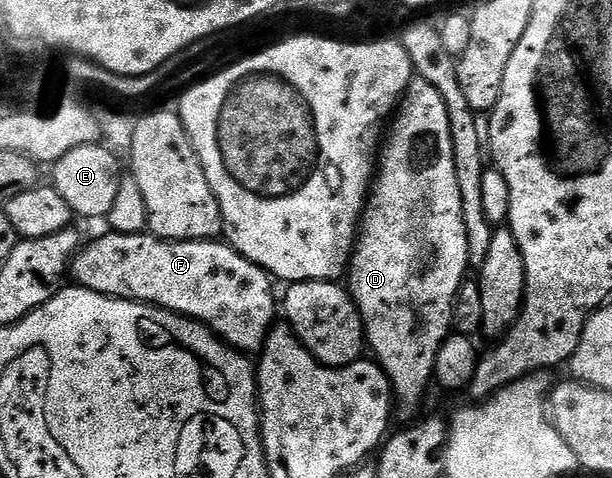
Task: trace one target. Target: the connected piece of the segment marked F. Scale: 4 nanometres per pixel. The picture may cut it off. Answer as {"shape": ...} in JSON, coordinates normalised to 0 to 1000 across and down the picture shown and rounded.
{"shape":[[[176,483],[175,494],[162,494],[157,502],[149,502],[134,513],[129,525],[116,540],[113,577],[127,600],[144,603],[167,619],[185,619],[190,628],[217,628],[222,636],[252,636],[257,644],[266,644],[271,653],[288,653],[292,661],[307,661],[309,667],[333,678],[345,688],[359,711],[374,728],[384,730],[386,736],[399,741],[417,741],[428,730],[430,718],[436,713],[436,701],[443,695],[453,663],[453,619],[443,605],[446,596],[444,579],[431,561],[423,561],[413,548],[400,542],[384,519],[369,506],[358,502],[261,502],[260,496],[242,490],[240,485],[225,485],[224,490],[198,490],[196,485]]]}

